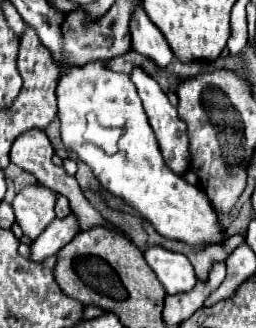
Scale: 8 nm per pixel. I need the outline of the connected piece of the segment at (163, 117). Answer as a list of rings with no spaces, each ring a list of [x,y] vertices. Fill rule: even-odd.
[[[133,67],[131,71],[131,81],[135,83],[137,87],[137,93],[143,101],[143,109],[147,113],[147,119],[149,119],[149,125],[157,137],[157,143],[159,143],[159,149],[161,149],[161,155],[163,155],[163,161],[167,163],[167,167],[171,171],[175,171],[179,177],[183,177],[187,171],[189,171],[189,139],[187,139],[187,125],[179,119],[177,115],[177,109],[169,103],[167,95],[161,91],[159,83],[147,75],[141,67]]]

